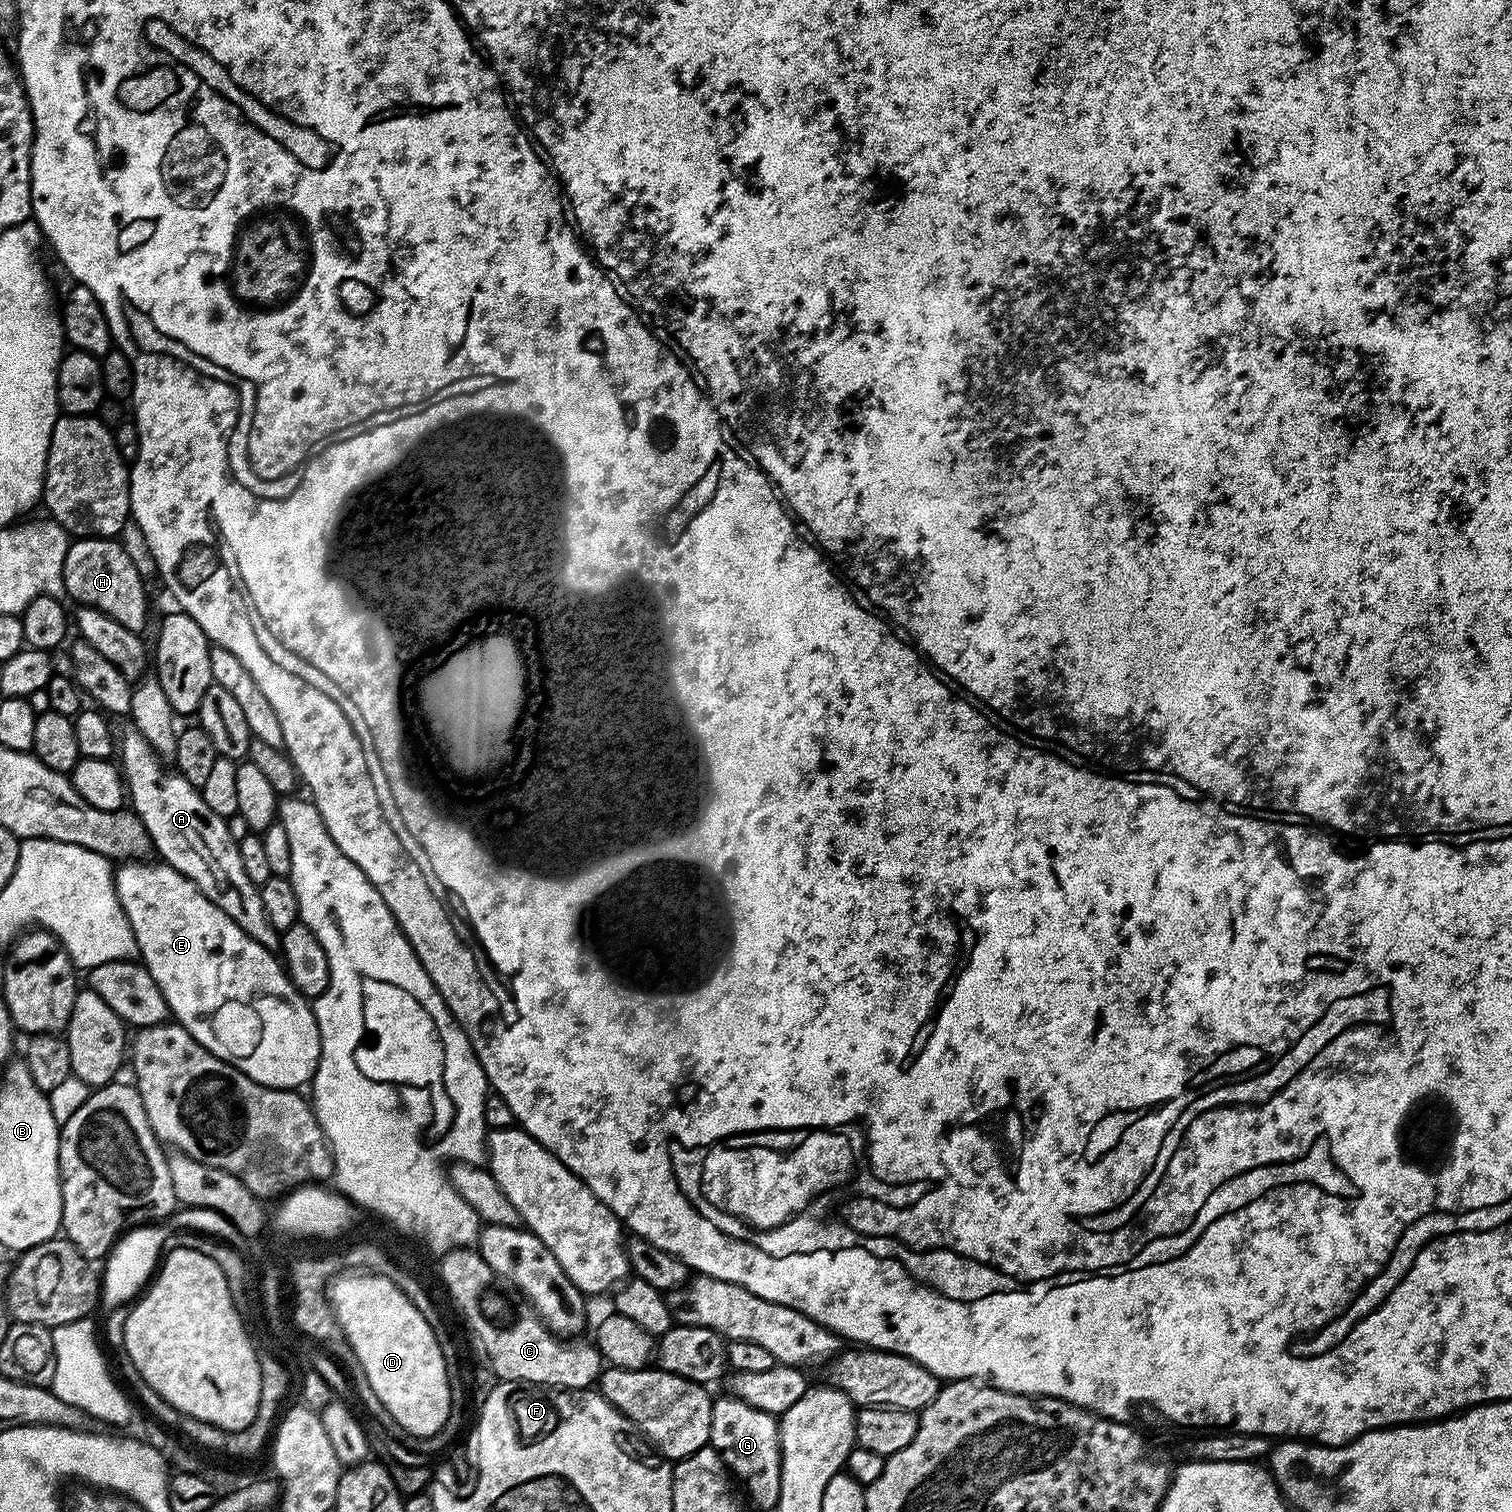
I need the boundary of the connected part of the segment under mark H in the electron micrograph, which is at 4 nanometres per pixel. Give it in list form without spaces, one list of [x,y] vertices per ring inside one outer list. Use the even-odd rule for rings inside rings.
[[[103,536],[73,539],[64,563],[64,591],[77,600],[77,605],[102,610],[102,614],[114,618],[114,622],[122,622],[126,630],[143,633],[148,624],[148,592],[139,566],[120,542]]]

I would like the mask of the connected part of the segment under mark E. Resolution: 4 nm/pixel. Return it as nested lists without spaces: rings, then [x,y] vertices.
[[[163,862],[148,863],[121,863],[114,872],[116,893],[120,899],[122,910],[134,930],[139,959],[144,967],[150,970],[154,982],[158,982],[158,990],[162,990],[168,1003],[169,1013],[174,1017],[175,1023],[182,1025],[201,1046],[210,1050],[210,1054],[228,1061],[238,1070],[242,1070],[242,1074],[254,1078],[254,1082],[271,1088],[303,1089],[303,1084],[305,1087],[311,1081],[320,1061],[320,1031],[313,1005],[290,982],[287,972],[284,971],[283,963],[278,959],[277,953],[273,949],[254,942],[254,938],[250,938],[250,934],[246,934],[246,930],[242,930],[242,926],[238,926],[238,922],[234,922],[226,914],[222,914],[222,910],[218,910],[218,906],[214,906],[214,902],[210,902],[210,898],[206,898],[206,894],[202,894],[202,890],[198,890],[198,886],[194,886],[194,882],[190,882],[185,876],[178,874],[178,870],[174,870]]]

